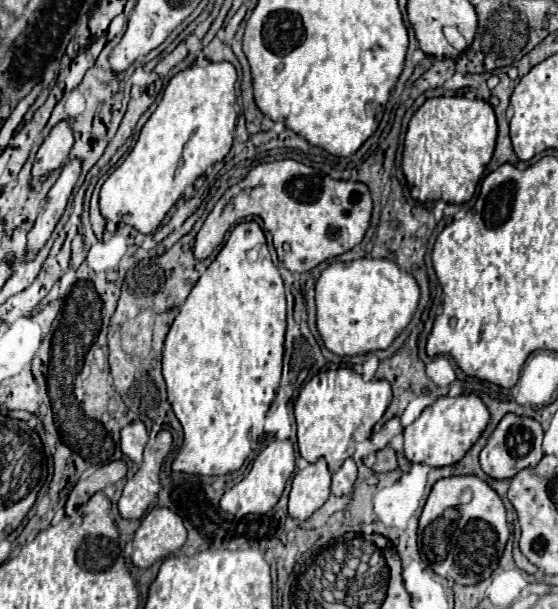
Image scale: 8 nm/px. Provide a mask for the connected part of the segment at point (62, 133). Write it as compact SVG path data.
M60 120L48 134L48 138L42 142L36 162L32 168L32 184L38 186L48 172L60 168L64 160L68 158L70 150L74 146L74 134L72 134L72 122Z

